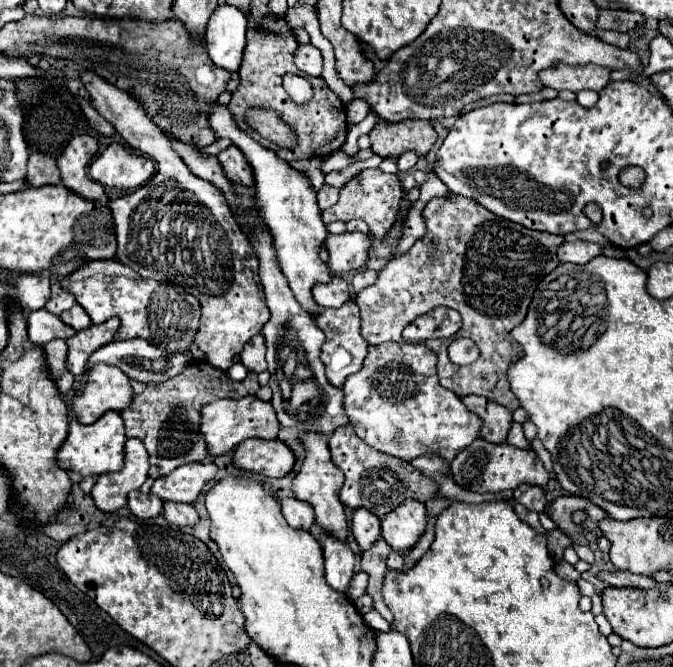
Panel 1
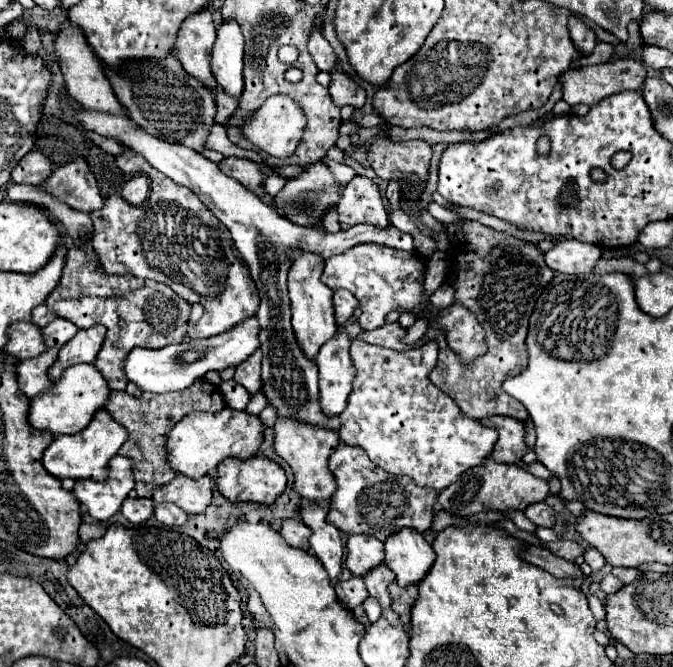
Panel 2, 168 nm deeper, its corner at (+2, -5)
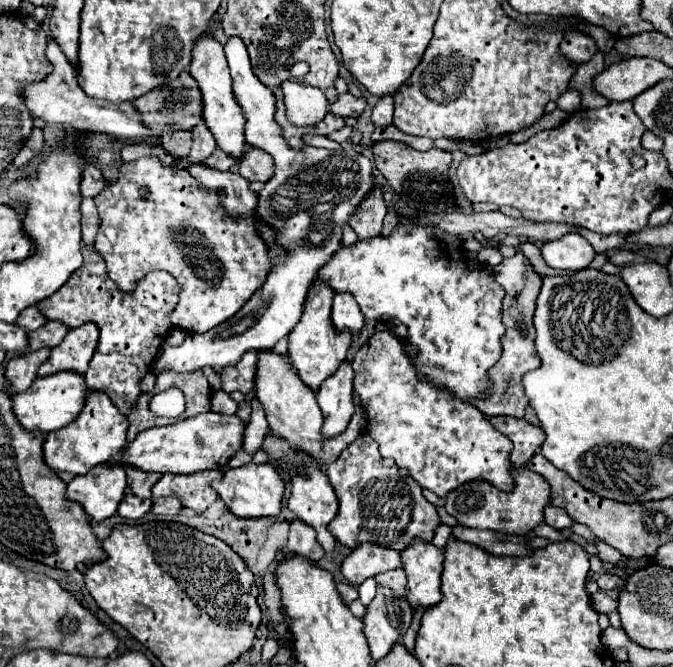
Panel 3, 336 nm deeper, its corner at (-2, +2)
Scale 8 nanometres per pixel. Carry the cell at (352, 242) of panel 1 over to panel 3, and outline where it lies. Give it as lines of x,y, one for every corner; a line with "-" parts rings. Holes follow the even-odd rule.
409,219
403,221
403,225
397,225
395,231
391,233
391,237
383,239
383,237
373,237
371,241
357,241
353,247
341,247
339,253
335,253
335,257
323,267
319,269
319,279
329,285
335,293
351,293
359,305
359,309
363,311
365,319
379,319
379,317
391,317
391,319
397,319
401,321
405,327
407,327
407,349
413,353
413,355
407,355
413,369
419,373
419,379
425,379
429,381
433,387
437,389
447,389
453,397
461,399
461,401
473,401
473,399
485,399
489,393
491,393
491,383
489,383
489,369
499,361
501,357
501,337
505,335
505,325
501,321
501,303
503,303
503,297
505,297
505,291
503,287
499,287
499,283
495,281
493,277
493,267
489,265
477,265
477,267
469,267
467,265
467,259
465,259
465,253
463,253
463,237
461,235
451,235
451,233
445,233
437,227
431,227
431,225
417,225
417,223
411,223

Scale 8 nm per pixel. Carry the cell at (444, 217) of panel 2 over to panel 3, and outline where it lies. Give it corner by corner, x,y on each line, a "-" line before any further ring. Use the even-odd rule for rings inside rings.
569,233
559,241
551,241
551,245
543,245
541,253
549,267
569,271
585,269
595,257
593,247
579,233

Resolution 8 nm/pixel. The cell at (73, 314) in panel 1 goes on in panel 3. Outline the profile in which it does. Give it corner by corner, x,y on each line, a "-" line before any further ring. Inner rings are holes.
47,321
43,327
39,327
37,331
29,333
29,351
37,351
43,347
55,347
63,341
63,337
67,335
67,327
59,325
57,321

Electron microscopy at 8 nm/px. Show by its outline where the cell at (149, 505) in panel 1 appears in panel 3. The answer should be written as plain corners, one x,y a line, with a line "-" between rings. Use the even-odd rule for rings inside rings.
127,495
121,503
117,513
125,519
141,519
151,509
151,499
139,499
135,495

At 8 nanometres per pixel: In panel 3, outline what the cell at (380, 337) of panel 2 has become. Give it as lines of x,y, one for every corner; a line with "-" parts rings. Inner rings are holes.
517,253
511,259
503,259
503,263
493,269
495,269
495,279
507,291
507,297
503,303
503,323
505,323
507,331
503,337
503,355
497,361
497,365
489,371
491,395
485,401
473,401
473,405
477,405
485,417
495,417
495,415
523,417
523,413
529,405
529,399
523,389
523,375
541,365
541,359
535,351
535,327
533,327
535,297
539,293
541,275
537,275
533,271
531,263
527,261
527,257
523,253

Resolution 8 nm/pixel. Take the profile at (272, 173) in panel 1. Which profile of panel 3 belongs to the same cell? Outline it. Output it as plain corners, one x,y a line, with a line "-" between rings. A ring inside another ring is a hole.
319,279
313,283
313,287
309,289
305,307
303,307
303,317
301,321
295,325
295,329
289,333
289,357
301,377
301,381
317,391
319,385
331,377
337,367
345,361
347,357
347,349
351,343
351,333
335,333
335,329
331,329
331,303
333,303
333,295
331,289
327,289
327,285
319,285

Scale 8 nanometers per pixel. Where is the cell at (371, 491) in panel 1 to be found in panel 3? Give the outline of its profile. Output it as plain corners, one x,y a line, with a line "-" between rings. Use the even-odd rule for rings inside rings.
367,433
359,435
341,451
339,459
327,467
327,475
339,499
339,513
331,521
331,535
347,549
355,549
361,543
373,543
403,551
415,539
433,539
435,529
441,523
435,505
423,497
417,481
399,473
393,459
381,457
377,443

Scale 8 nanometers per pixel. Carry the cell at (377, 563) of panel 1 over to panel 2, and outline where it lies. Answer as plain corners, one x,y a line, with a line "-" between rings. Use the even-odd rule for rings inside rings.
381,562
379,566
375,566
375,568
371,568
367,574
365,574
365,586
367,586
367,590
369,590
369,596
373,596
373,598
377,598
379,600
379,606
385,610
385,608
389,608
389,604
391,604
391,598
389,598
389,594
387,594
387,586
393,582
393,572
391,572
391,568
387,568
387,564
385,562

